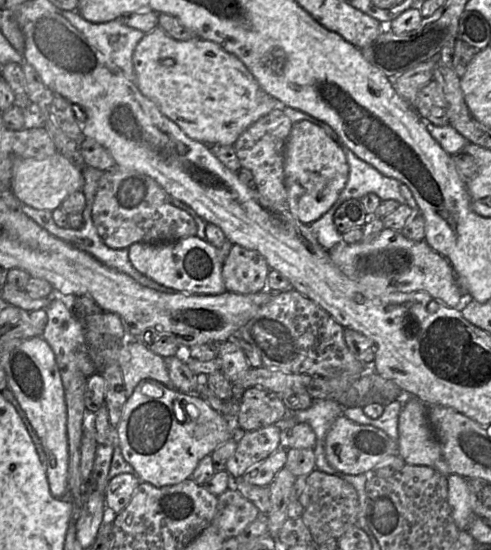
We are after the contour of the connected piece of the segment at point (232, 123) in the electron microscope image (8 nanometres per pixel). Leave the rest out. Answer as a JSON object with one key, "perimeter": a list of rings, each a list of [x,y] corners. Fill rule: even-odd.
{"perimeter":[[[157,26],[145,33],[138,42],[132,63],[137,87],[143,96],[153,102],[159,111],[178,125],[189,138],[207,145],[233,146],[250,125],[279,106],[278,100],[264,92],[235,55],[212,41],[200,38],[178,41]]]}

